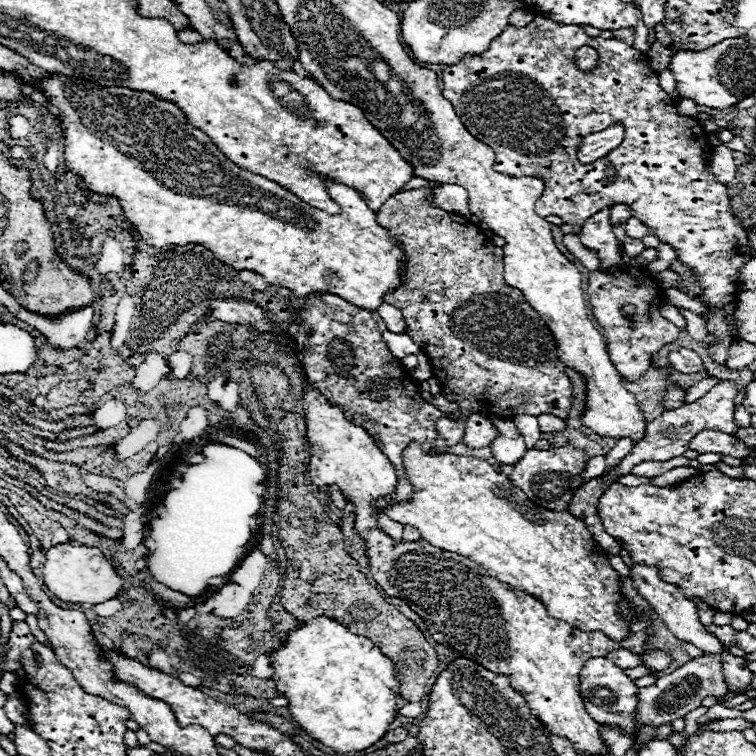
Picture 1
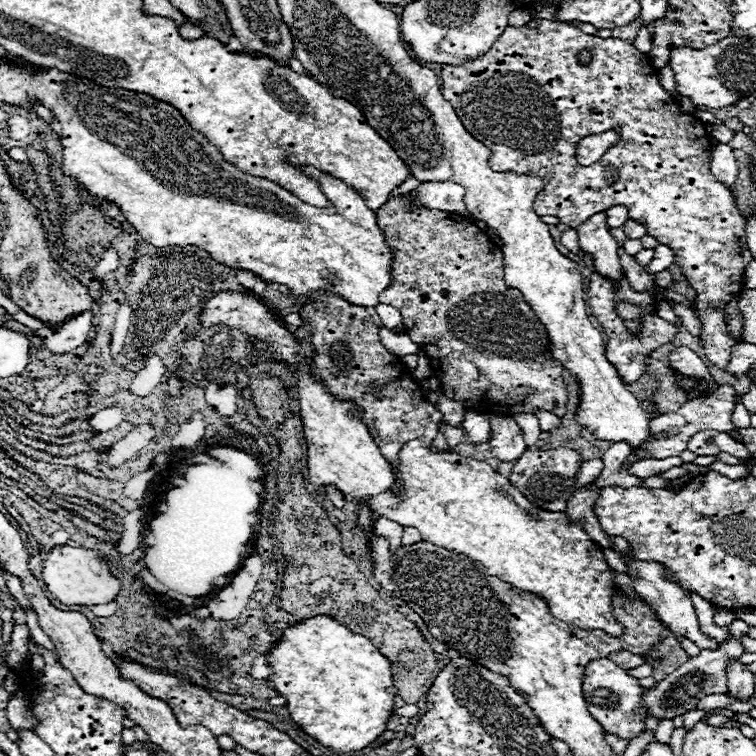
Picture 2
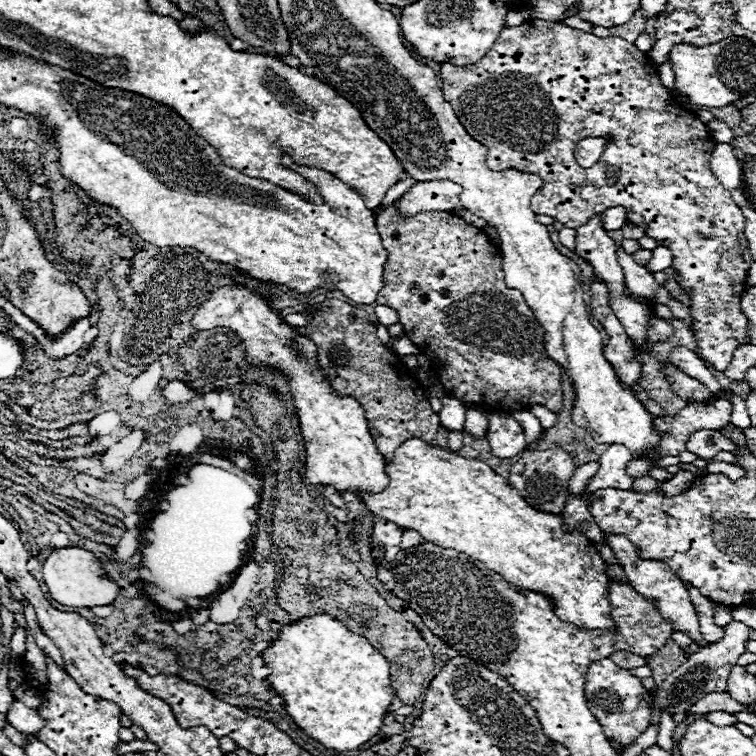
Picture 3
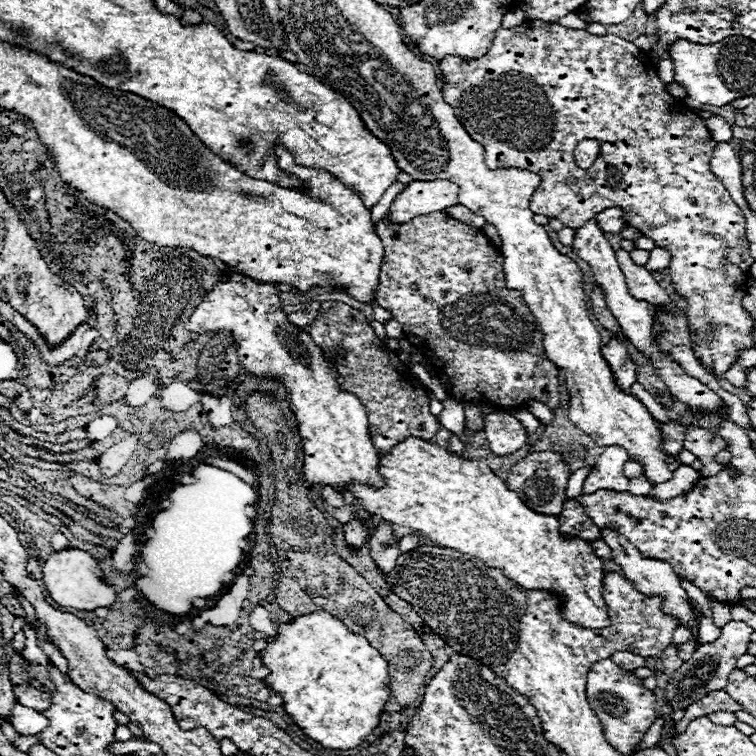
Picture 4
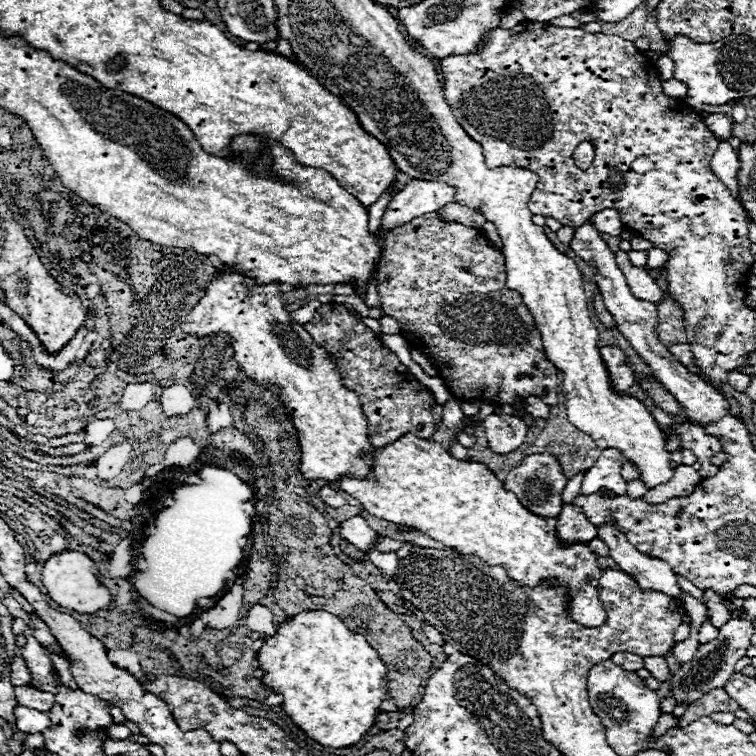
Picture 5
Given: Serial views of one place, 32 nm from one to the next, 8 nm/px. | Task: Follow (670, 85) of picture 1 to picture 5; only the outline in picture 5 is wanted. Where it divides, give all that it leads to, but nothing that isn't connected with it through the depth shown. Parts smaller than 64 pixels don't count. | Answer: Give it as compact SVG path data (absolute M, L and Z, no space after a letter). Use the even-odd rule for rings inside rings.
M662 54L662 56L658 58L658 62L656 62L656 68L658 68L660 80L668 80L668 78L672 78L672 68L674 68L674 62L672 62L672 58L670 58L670 56Z

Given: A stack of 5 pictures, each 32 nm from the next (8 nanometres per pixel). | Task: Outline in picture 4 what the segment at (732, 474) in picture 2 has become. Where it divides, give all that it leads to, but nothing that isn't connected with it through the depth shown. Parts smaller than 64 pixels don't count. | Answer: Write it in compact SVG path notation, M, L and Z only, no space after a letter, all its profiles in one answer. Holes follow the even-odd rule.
M696 426L686 428L684 448L690 450L702 462L700 476L712 476L712 474L724 470L724 466L714 462L714 456L720 450L724 450L724 444L726 444L724 440L720 440L716 434L708 432L706 428L696 428Z

